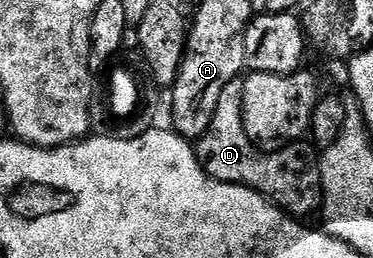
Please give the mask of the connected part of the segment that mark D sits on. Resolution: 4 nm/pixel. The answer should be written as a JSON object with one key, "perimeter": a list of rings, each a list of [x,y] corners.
{"perimeter":[[[241,77],[232,80],[220,92],[220,100],[216,104],[216,112],[212,116],[212,124],[208,124],[208,132],[204,132],[202,138],[197,139],[196,153],[198,162],[204,168],[208,177],[215,178],[217,182],[227,182],[237,186],[247,186],[257,194],[269,198],[279,210],[285,210],[291,218],[306,220],[310,213],[317,211],[322,204],[322,167],[320,165],[320,154],[317,149],[302,150],[298,158],[293,154],[293,149],[283,148],[281,150],[265,151],[259,150],[254,145],[248,132],[244,128],[244,81]]]}

